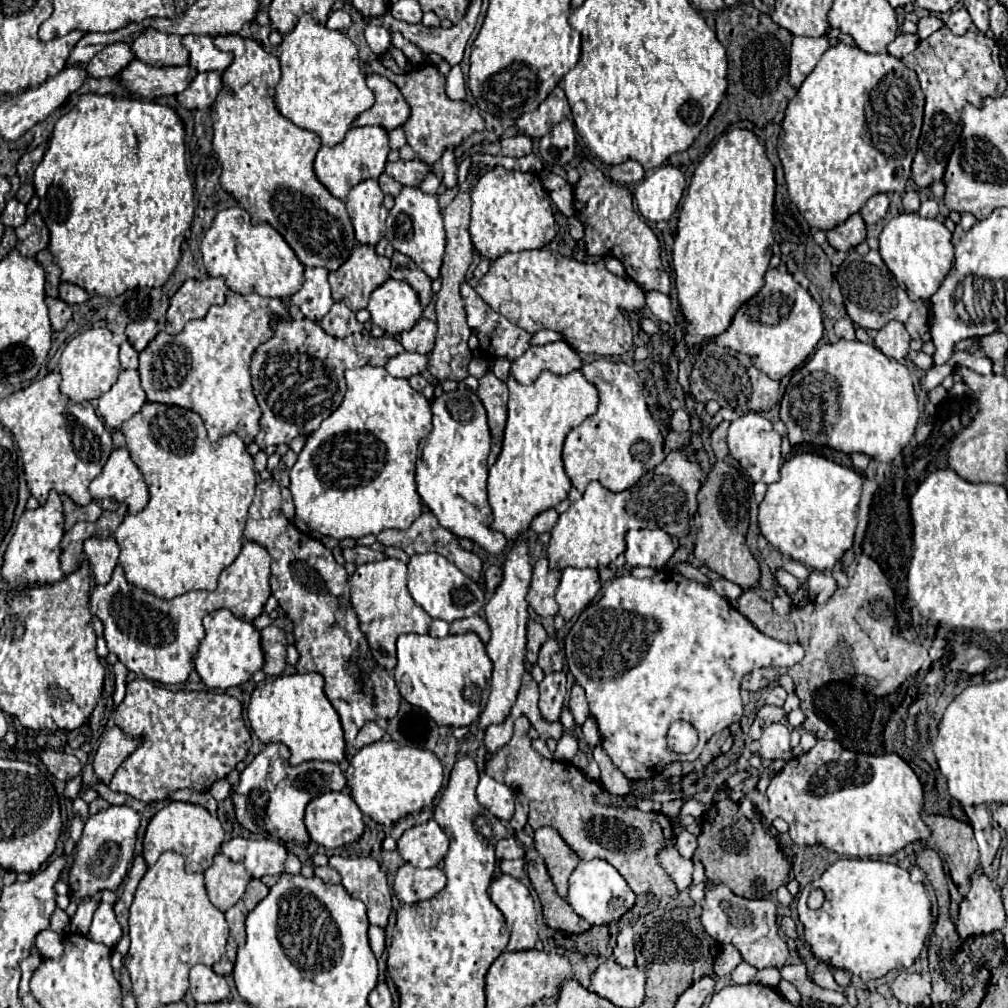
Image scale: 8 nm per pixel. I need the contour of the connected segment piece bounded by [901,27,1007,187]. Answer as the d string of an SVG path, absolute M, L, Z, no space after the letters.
M941 27L927 39L919 41L917 49L901 61L919 77L925 95L925 119L919 137L919 149L913 159L913 179L919 187L929 187L933 181L943 181L945 165L955 141L961 135L961 109L967 103L981 105L981 97L1001 97L1007 91L1007 81L999 65L1001 41L981 31L969 29L965 35L953 35Z

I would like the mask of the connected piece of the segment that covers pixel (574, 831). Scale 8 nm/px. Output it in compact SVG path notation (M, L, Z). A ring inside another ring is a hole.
M519 717L515 721L515 733L511 741L501 747L493 759L485 765L485 773L491 775L495 781L501 781L515 791L523 793L529 799L529 825L539 829L549 825L559 831L563 841L579 855L579 859L603 859L611 863L629 887L641 893L653 893L657 897L679 893L673 879L667 871L659 865L657 857L659 851L665 849L667 831L661 823L669 823L669 837L671 837L671 821L665 819L661 813L643 813L639 809L619 809L619 807L603 807L595 801L599 795L599 785L585 777L581 769L567 761L553 761L545 759L531 747L531 739L527 735L531 723L527 717Z

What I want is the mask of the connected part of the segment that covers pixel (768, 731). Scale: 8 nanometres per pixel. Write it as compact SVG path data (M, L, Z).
M773 723L765 727L759 743L761 743L759 755L765 761L775 761L775 759L789 761L793 757L791 745L789 745L789 727L783 723Z

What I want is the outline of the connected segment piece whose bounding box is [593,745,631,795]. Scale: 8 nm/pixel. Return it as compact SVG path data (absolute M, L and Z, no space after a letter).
M595 745L593 759L599 763L601 769L601 783L613 795L627 795L631 793L631 781L613 765L611 757L603 751L601 745Z

